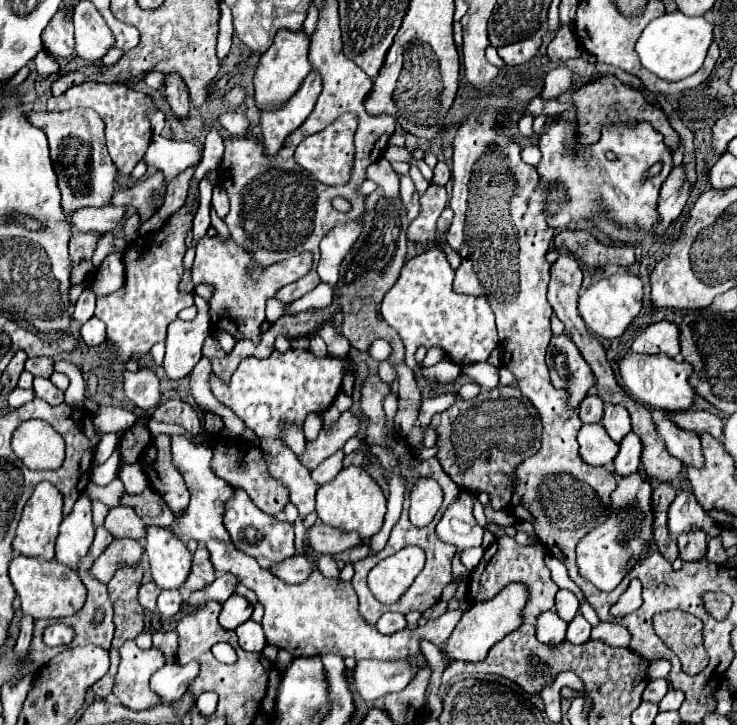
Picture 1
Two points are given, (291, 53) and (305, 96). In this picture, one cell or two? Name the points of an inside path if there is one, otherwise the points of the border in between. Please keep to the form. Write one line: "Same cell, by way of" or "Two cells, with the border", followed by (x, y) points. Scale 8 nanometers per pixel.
Two cells, with the border (260, 113), (280, 110), (293, 97), (293, 94), (299, 90), (303, 80), (305, 80), (312, 69)

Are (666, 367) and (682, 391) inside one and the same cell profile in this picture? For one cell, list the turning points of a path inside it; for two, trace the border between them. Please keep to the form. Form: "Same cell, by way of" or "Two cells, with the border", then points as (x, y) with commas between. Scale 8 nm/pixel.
Same cell, by way of (679, 389)

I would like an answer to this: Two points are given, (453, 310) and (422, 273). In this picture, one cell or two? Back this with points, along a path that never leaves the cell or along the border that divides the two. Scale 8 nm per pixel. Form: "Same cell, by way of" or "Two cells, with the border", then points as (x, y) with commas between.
Same cell, by way of (442, 290)

